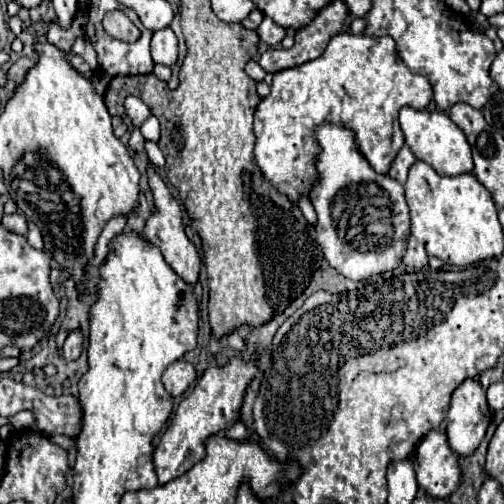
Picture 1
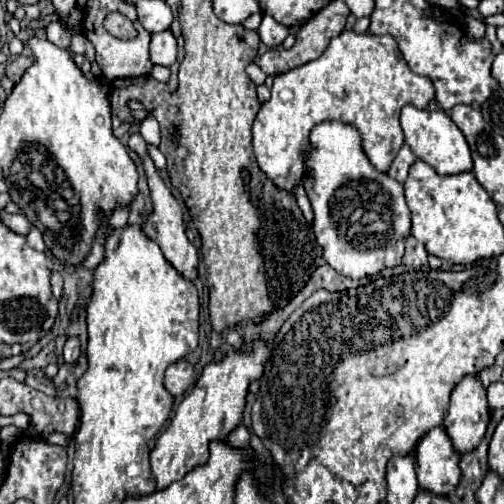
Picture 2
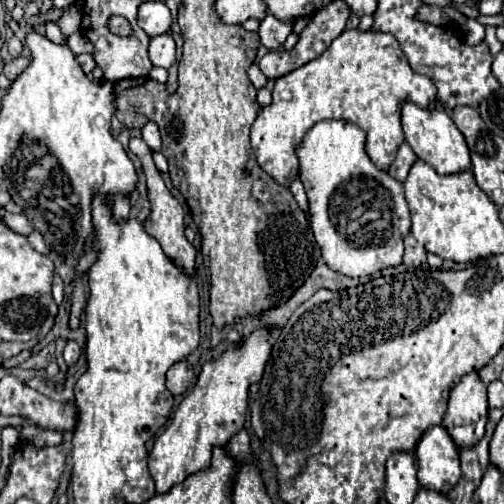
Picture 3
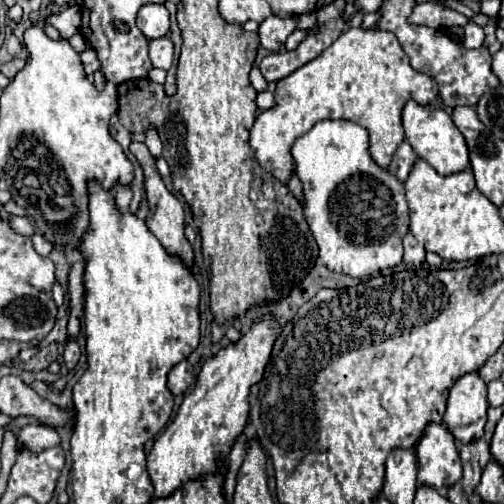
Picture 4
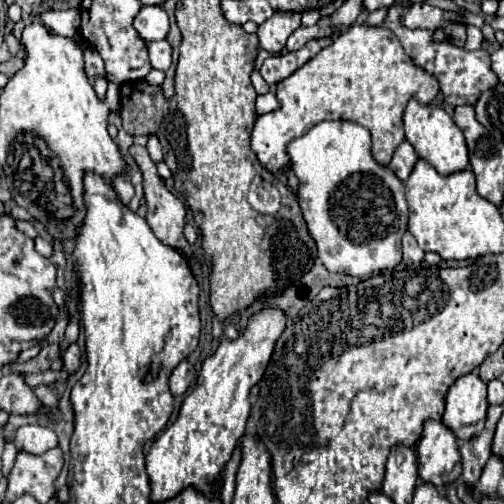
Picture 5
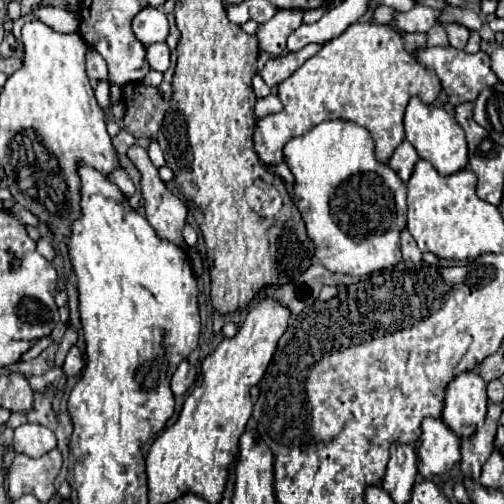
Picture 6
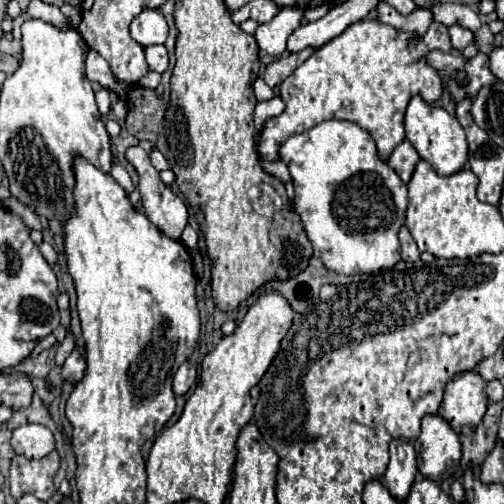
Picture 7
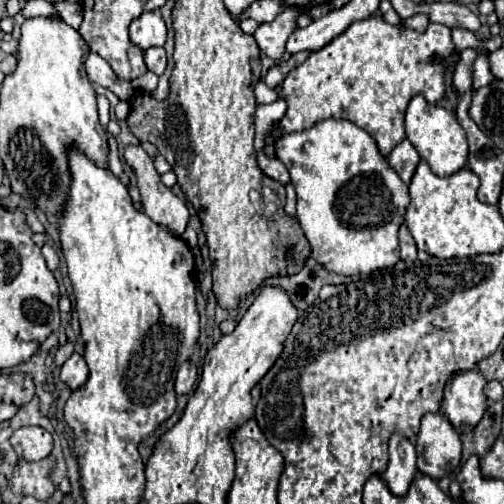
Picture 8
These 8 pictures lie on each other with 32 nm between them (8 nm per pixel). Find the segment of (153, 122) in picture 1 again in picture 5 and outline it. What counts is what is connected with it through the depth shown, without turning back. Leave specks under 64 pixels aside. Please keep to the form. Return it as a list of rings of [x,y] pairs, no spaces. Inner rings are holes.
[[[150,136],[148,138],[148,152],[150,152],[150,158],[154,164],[160,164],[164,158],[162,158],[162,148],[160,148],[160,142],[156,140],[156,136]]]

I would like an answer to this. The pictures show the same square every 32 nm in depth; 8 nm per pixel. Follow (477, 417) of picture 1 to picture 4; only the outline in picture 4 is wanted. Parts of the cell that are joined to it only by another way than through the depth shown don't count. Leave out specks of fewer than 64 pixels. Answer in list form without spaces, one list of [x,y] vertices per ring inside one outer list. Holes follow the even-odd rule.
[[[476,374],[462,376],[450,388],[448,408],[442,424],[456,436],[456,440],[470,442],[482,436],[488,410],[487,384]]]

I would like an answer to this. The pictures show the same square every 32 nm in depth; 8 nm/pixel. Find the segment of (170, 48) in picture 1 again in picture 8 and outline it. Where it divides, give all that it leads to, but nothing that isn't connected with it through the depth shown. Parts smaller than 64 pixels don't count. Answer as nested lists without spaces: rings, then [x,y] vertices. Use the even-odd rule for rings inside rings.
[[[148,48],[144,52],[144,62],[146,62],[146,68],[150,72],[154,72],[156,76],[162,76],[162,72],[166,70],[166,52],[164,52],[164,48]]]

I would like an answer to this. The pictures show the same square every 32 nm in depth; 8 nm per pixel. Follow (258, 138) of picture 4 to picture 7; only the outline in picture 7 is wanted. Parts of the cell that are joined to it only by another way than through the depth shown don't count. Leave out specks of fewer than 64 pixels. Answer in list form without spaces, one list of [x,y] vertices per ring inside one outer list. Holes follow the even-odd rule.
[[[376,18],[354,22],[340,36],[318,48],[280,84],[280,98],[286,102],[286,110],[266,122],[258,144],[260,156],[278,160],[278,146],[288,136],[314,128],[324,120],[340,118],[370,132],[380,158],[386,160],[392,148],[406,138],[404,112],[410,98],[422,94],[422,98],[432,104],[444,92],[442,76],[436,68],[426,64],[426,54],[432,50],[452,50],[450,34],[444,24],[432,24],[428,32],[420,36],[414,32],[398,32],[394,26]]]

